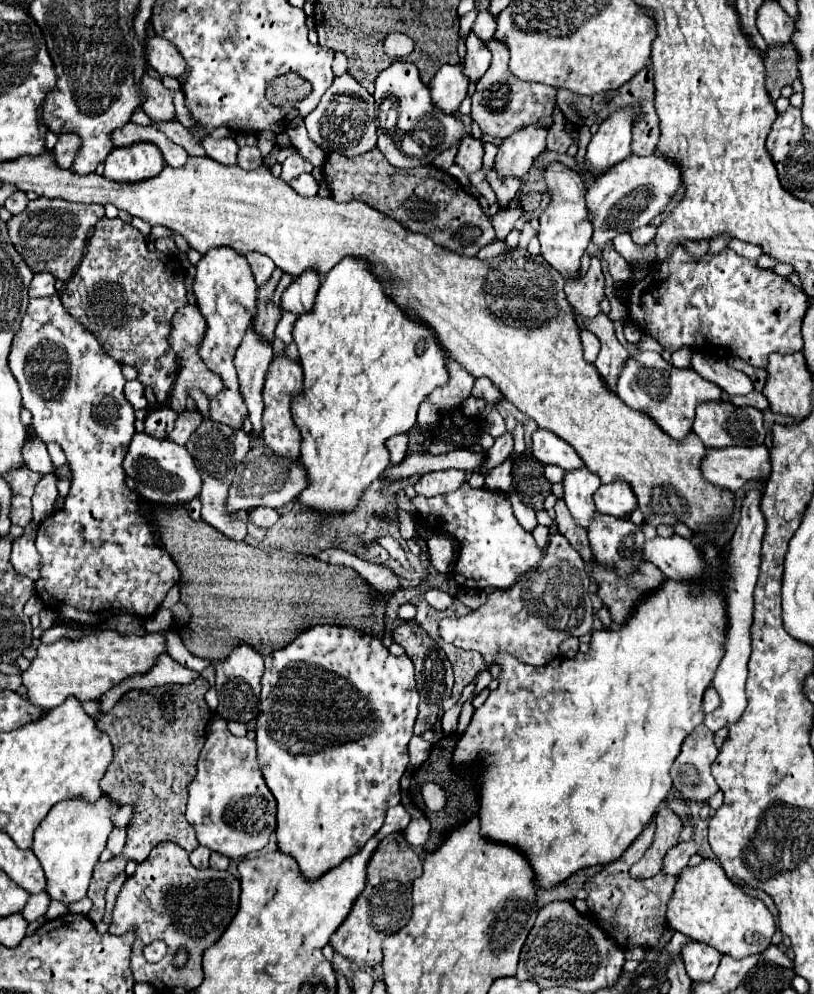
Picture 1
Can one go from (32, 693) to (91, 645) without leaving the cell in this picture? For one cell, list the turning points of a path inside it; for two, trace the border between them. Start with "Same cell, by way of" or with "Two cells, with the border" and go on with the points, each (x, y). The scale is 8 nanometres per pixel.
Same cell, by way of (72, 676)

